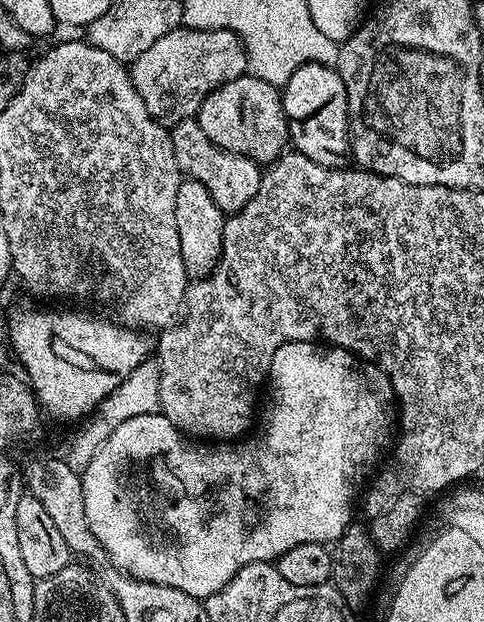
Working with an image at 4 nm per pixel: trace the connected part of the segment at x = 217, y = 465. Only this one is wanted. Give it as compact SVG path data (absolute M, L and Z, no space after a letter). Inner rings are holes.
M295 341L284 343L282 347L275 349L275 357L271 357L269 366L267 387L270 387L269 400L266 401L265 408L264 403L260 408L259 422L252 434L240 441L198 441L182 435L181 430L171 425L171 421L167 421L167 417L160 413L131 417L123 421L123 425L119 425L119 429L115 429L115 433L111 433L107 441L103 441L99 453L91 457L91 465L87 465L81 475L81 484L83 505L87 509L87 525L91 525L91 533L95 533L112 566L132 575L134 579L140 579L142 583L158 583L183 589L183 593L204 601L207 596L219 593L219 589L223 589L223 585L235 578L243 565L276 561L280 555L287 553L287 549L295 549L295 545L336 543L339 536L354 522L353 498L357 495L357 486L366 482L365 474L369 470L374 470L373 462L381 447L388 448L394 438L395 396L391 381L376 363L362 361L347 349L320 341Z

